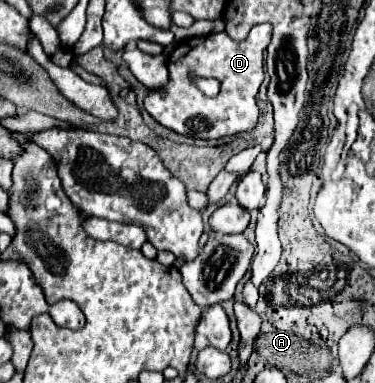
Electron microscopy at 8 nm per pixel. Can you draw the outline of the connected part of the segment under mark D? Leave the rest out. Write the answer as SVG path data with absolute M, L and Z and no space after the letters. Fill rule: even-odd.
M255 25L249 37L241 43L229 39L225 33L213 33L185 43L185 55L177 55L177 49L169 55L169 83L165 85L165 95L149 91L145 99L145 109L149 115L167 129L195 139L219 139L225 135L235 135L251 131L257 125L257 93L265 79L265 47L271 41L269 25ZM267 27L267 29L265 29ZM187 75L215 77L221 81L221 91L217 97L205 97L199 89L191 85Z

